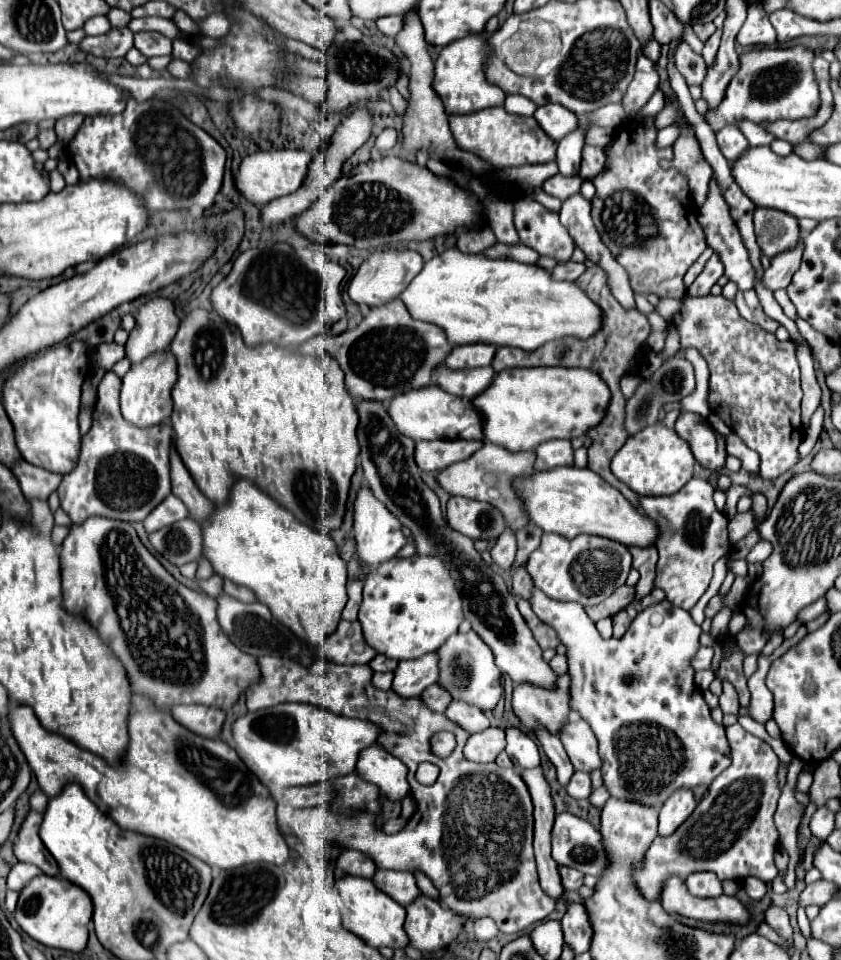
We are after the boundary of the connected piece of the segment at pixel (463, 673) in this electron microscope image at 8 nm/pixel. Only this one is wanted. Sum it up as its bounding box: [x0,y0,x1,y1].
[437,632,503,712]

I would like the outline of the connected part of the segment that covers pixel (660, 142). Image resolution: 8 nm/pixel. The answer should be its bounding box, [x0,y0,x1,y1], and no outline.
[655,126,679,148]

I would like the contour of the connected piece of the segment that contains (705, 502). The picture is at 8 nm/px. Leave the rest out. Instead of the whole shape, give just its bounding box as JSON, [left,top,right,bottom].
[641,478,733,610]

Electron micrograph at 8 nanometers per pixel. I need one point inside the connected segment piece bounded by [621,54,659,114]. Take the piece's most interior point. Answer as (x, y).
(646, 80)

